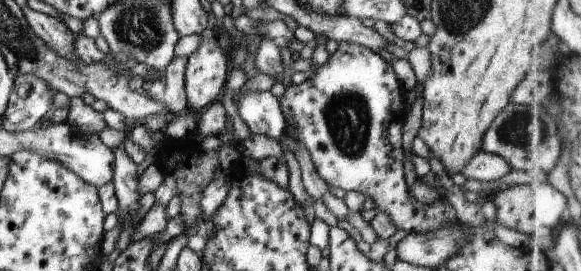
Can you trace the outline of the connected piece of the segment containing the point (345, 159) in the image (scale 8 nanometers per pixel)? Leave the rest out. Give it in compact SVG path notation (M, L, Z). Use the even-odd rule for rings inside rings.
M339 43L329 61L319 71L300 85L289 85L278 98L284 119L295 119L295 137L305 143L311 163L319 178L328 187L339 187L343 191L356 191L373 201L373 208L386 213L397 230L404 233L425 233L455 223L456 215L444 197L421 205L408 192L402 171L404 151L401 146L401 126L406 108L402 85L397 80L389 63L367 47L355 43Z

